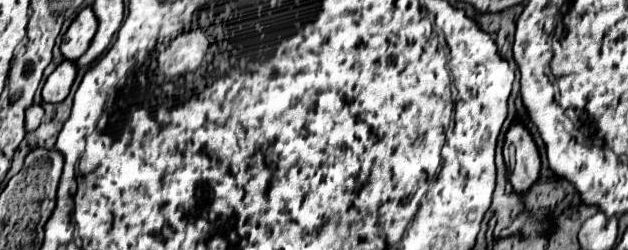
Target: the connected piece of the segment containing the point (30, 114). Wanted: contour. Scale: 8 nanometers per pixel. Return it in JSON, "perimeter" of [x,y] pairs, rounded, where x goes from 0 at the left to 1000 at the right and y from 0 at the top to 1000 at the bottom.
{"perimeter":[[[53,412],[53,420],[40,444],[40,516],[43,516],[43,524],[49,524],[49,516],[62,508],[62,492],[65,492],[68,460],[72,460],[68,428],[65,428],[65,420],[59,420],[59,412]]]}

